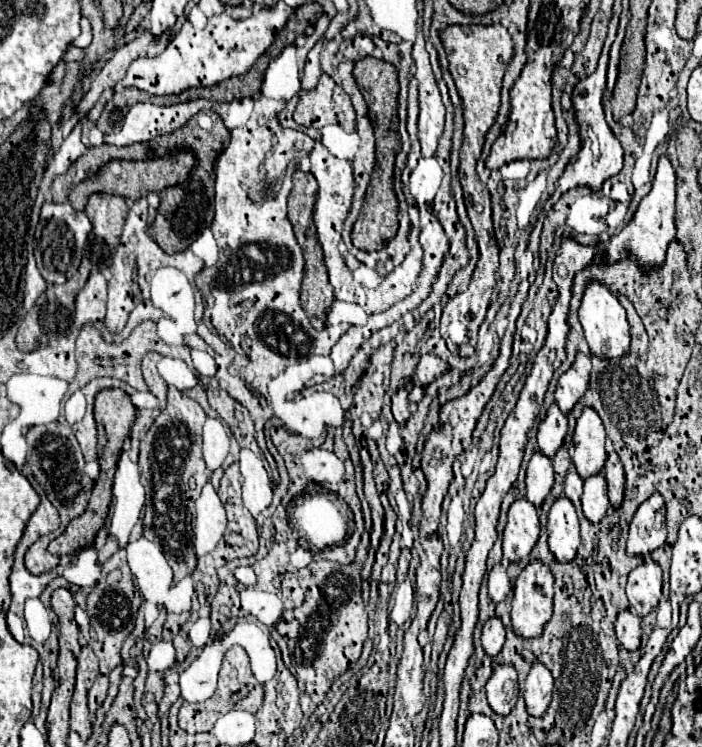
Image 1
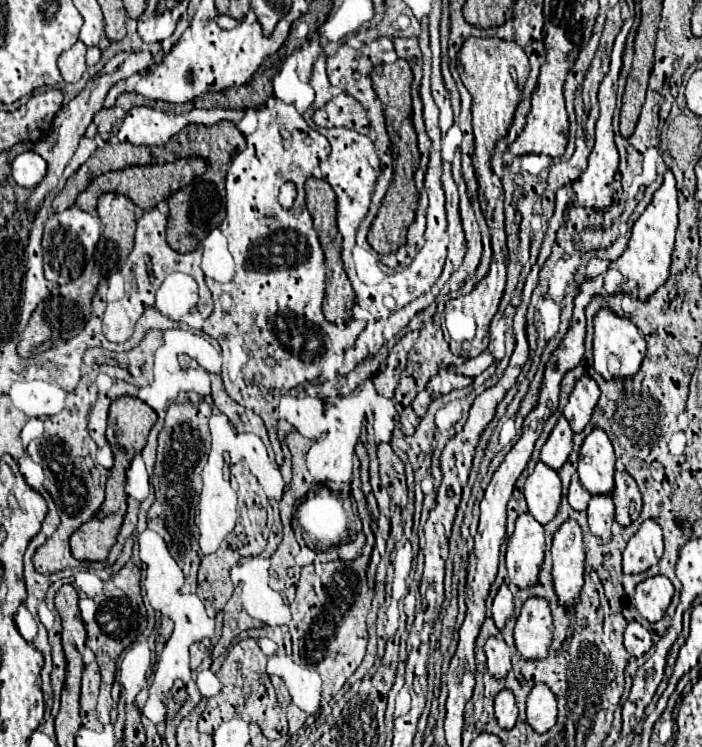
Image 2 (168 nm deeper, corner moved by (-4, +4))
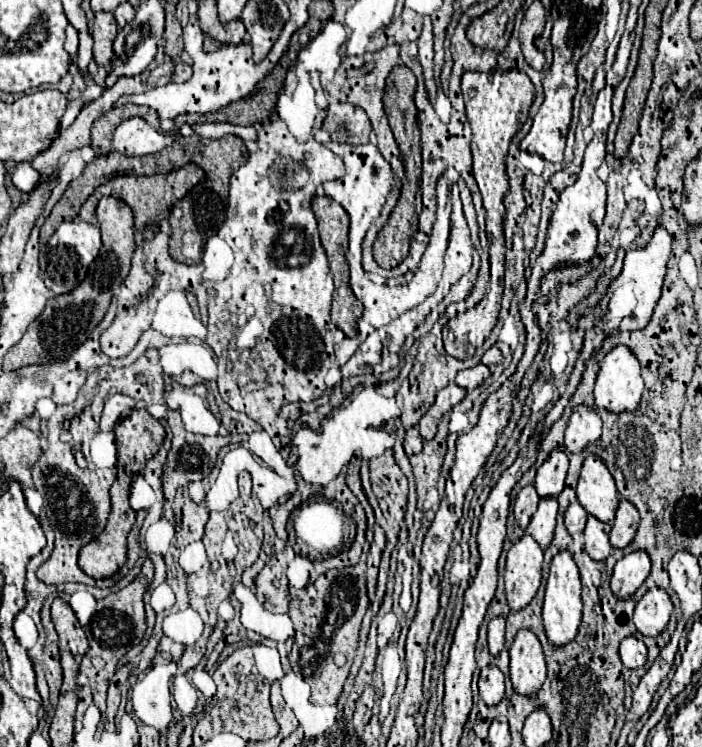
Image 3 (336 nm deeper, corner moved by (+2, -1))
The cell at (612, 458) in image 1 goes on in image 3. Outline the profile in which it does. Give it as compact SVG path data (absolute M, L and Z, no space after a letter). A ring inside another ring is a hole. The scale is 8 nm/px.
M620 500L620 506L616 510L616 518L612 520L612 530L610 530L612 546L616 548L628 546L636 534L638 524L640 524L638 508L628 500Z

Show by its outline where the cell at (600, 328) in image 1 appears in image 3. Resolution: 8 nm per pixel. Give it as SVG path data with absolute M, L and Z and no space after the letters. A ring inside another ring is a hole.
M624 344L612 346L598 368L594 386L596 406L612 412L632 412L640 402L642 390L638 358Z

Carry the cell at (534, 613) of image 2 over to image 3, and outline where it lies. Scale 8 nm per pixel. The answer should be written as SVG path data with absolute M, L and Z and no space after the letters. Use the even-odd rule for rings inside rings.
M518 630L510 646L510 680L520 694L536 694L546 680L546 660L538 636Z

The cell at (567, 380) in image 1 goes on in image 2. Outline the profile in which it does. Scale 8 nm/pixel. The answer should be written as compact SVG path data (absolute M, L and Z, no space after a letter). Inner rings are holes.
M584 375L582 379L576 381L568 405L564 407L564 417L568 419L574 433L584 431L584 427L590 423L598 399L600 399L600 389L592 377Z

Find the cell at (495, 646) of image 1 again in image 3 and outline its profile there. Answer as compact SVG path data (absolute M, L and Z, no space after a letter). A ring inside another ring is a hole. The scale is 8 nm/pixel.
M490 664L480 670L480 680L478 680L478 690L482 700L490 704L498 704L504 698L504 674L500 672L498 666Z

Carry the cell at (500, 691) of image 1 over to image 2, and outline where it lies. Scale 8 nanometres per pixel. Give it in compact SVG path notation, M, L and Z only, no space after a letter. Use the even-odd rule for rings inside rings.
M508 689L500 691L498 697L494 699L494 709L496 709L498 725L502 729L512 729L514 723L516 723L516 719L518 719L518 707L516 707L512 691L508 691Z

